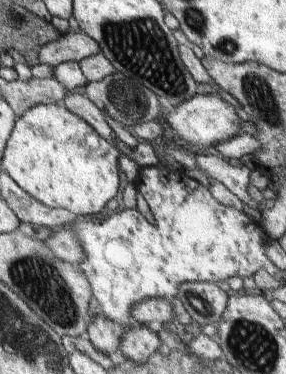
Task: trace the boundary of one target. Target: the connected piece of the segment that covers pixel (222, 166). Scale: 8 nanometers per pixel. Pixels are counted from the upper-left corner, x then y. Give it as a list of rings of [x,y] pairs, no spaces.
[[[195,154],[195,159],[196,167],[205,171],[205,173],[219,181],[226,188],[230,187],[230,185],[232,187],[236,187],[236,185],[246,187],[249,183],[250,170],[244,165],[239,168],[214,155]]]

